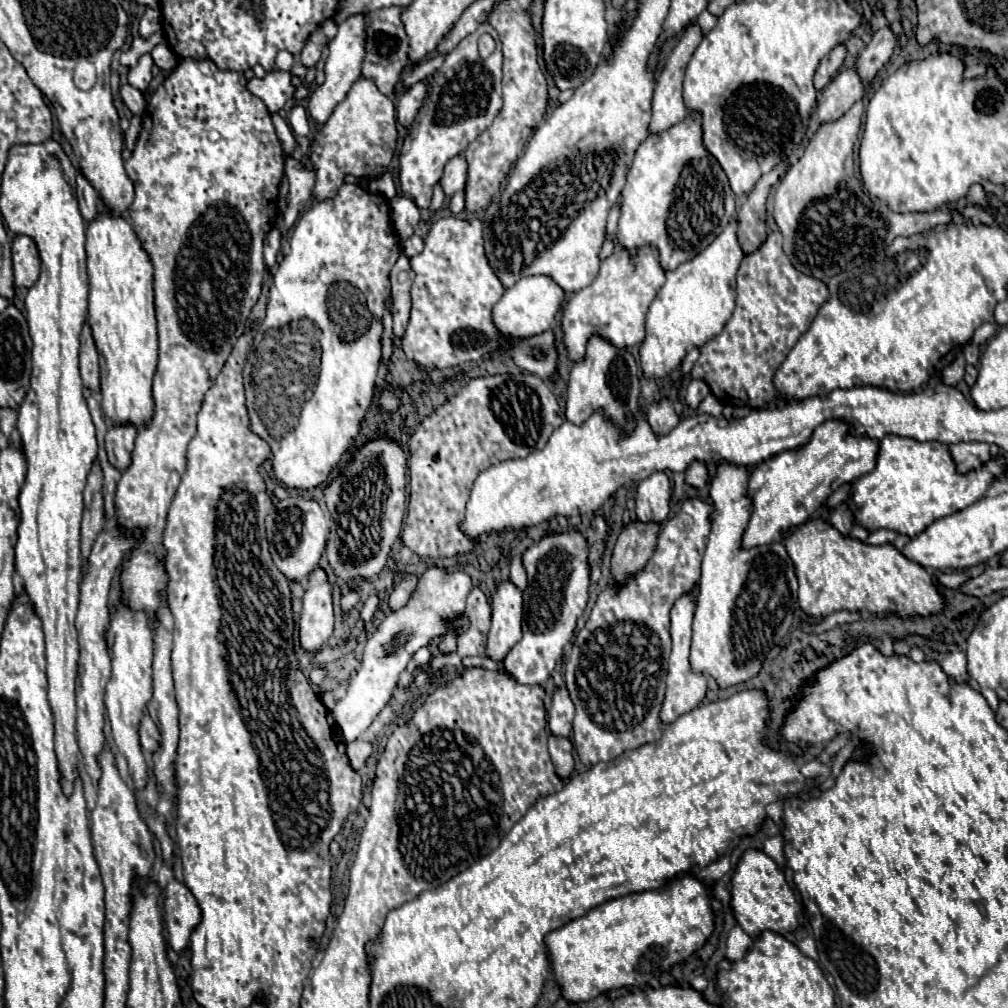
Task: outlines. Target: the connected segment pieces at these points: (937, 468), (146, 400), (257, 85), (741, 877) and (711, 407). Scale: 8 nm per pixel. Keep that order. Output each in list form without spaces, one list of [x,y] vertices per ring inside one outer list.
[[[886,435],[880,441],[876,467],[852,483],[850,507],[854,523],[862,525],[870,533],[874,533],[876,529],[890,529],[900,535],[914,537],[936,519],[948,517],[978,501],[990,487],[990,483],[1004,471],[1006,461],[998,457],[980,469],[958,475],[956,465],[942,443],[920,443],[908,437]]]
[[[108,211],[100,213],[88,227],[86,227],[86,253],[88,253],[88,279],[90,279],[90,299],[88,299],[88,325],[92,327],[92,335],[100,355],[100,379],[102,379],[102,413],[112,423],[148,423],[152,419],[152,379],[158,363],[158,337],[156,337],[156,317],[154,317],[154,293],[152,293],[152,263],[146,251],[140,247],[136,233],[132,231],[130,223],[122,217],[112,217]]]
[[[270,71],[264,79],[250,79],[246,83],[248,91],[256,97],[260,97],[270,113],[278,113],[288,99],[294,95],[294,87],[290,83],[288,71]]]
[[[746,851],[736,867],[732,877],[732,909],[738,919],[738,925],[750,935],[760,937],[764,931],[792,933],[798,927],[800,903],[786,883],[782,869],[764,853],[764,851]]]
[[[708,395],[708,397],[700,403],[698,413],[708,413],[708,415],[714,415],[714,417],[722,417],[722,403],[720,403],[714,395]]]

